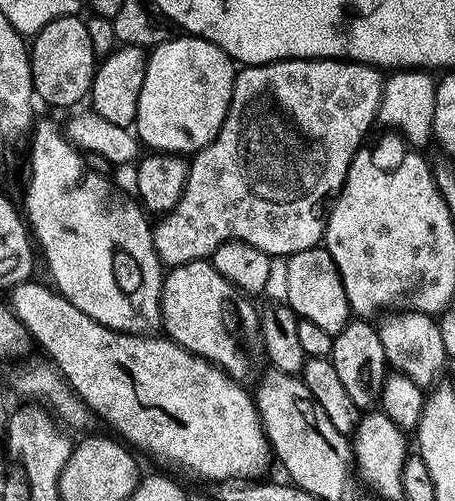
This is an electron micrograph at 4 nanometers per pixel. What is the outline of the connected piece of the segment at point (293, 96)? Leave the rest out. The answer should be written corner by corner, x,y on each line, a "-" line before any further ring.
287,58
284,62
267,62
264,66
244,66
237,73
236,83
232,89
232,102
228,105
228,115
224,117
220,130
216,133
216,139
209,146
195,151
189,168
189,178
186,180
185,190
178,200
176,209
165,213
160,223
152,226
153,244
157,256
165,267
181,266
187,262
199,262
211,259
215,250
223,242
235,240
237,242
257,241
260,230
256,225
264,226
272,222
276,230
276,243
270,246
273,255
287,256
295,250
305,250
311,246
321,245
324,236
324,223
326,221
326,207
344,189
344,181
350,172
350,164
354,160
357,150
361,149
364,133
377,119
382,97
382,74
375,66
363,66
361,62
349,62
335,58

